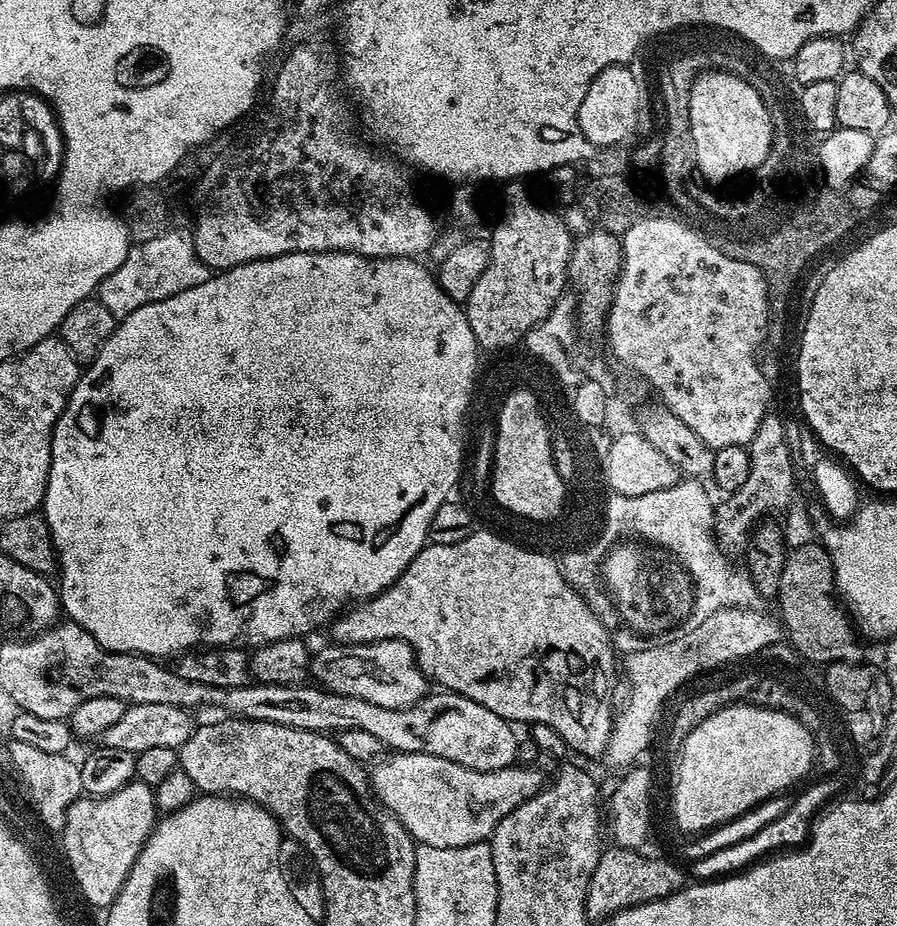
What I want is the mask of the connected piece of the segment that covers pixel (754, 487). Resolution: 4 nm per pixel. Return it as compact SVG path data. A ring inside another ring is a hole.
M769 414L764 416L748 445L750 454L750 475L738 490L729 493L726 502L715 507L714 529L717 543L723 551L740 553L747 547L747 541L756 524L766 517L791 505L796 492L796 464L792 462L792 448L788 441L788 430L783 422Z

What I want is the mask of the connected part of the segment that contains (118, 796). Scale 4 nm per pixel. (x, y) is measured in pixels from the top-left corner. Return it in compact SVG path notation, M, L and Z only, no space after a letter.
M131 780L122 790L105 796L81 795L70 806L62 839L68 868L80 875L80 889L86 890L99 903L109 905L122 890L146 838L158 819L156 793L153 785Z

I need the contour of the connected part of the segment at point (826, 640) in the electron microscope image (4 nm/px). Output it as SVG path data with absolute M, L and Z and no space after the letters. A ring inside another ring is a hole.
M819 542L798 544L789 551L782 566L782 586L778 597L779 619L782 621L786 640L820 660L831 659L846 664L859 664L865 659L861 637L842 607L836 590L836 575L830 554Z

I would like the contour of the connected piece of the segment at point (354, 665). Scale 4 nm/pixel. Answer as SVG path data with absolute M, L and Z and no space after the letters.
M379 640L373 644L331 646L313 655L310 672L319 687L350 698L374 702L374 706L390 706L390 710L409 708L420 703L430 692L430 681L425 676L416 652L401 640Z

